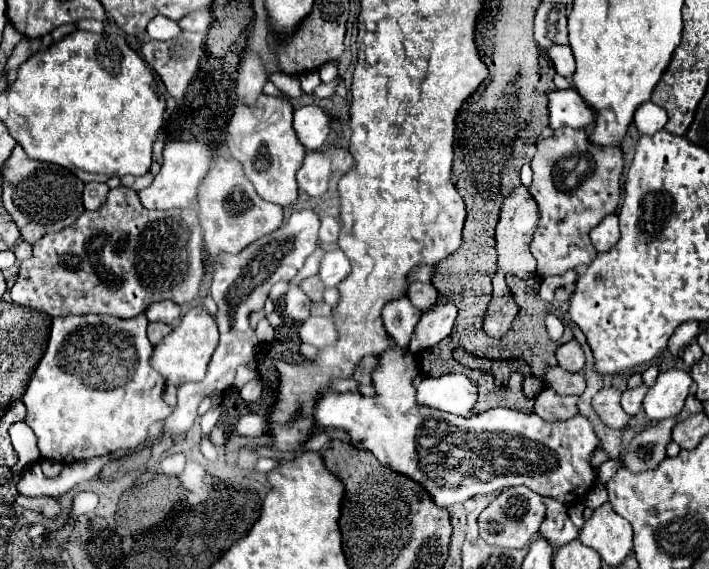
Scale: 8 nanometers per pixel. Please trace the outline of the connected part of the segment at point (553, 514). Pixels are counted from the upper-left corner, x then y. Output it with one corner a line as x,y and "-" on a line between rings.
543,498
543,500
545,500
545,506
547,506
547,516
541,524
539,534
555,548
577,540
579,528
569,520
567,506
559,504
557,500
551,500
551,498

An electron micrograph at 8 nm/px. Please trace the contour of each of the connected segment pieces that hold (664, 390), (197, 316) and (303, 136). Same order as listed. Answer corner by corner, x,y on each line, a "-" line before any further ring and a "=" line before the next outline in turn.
671,368
661,372
643,400
647,416
651,420
667,420
679,416
685,406
685,398
689,396
691,384
693,380
685,370
=
195,306
181,318
179,326
173,328
173,332
167,334
163,342
153,350
151,366
165,378
167,384
181,386
185,382
199,382
205,378
207,364
215,352
217,340
219,340
219,332
215,318
203,306
=
303,106
293,112
293,130
305,150
319,150
331,134
329,116
319,106

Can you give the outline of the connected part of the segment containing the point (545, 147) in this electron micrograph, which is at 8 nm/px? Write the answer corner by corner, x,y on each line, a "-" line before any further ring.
559,128
547,140
537,144
537,152
531,160
533,168
533,184
529,188
531,196
539,206
539,226
531,240
531,254
537,260
537,274
545,276
559,276
567,270
577,270
591,260
595,260
597,250
593,248
587,232
601,224
603,216
615,214
619,200
621,200
621,172
623,172
623,150
621,146
599,146
593,144
587,130
575,128

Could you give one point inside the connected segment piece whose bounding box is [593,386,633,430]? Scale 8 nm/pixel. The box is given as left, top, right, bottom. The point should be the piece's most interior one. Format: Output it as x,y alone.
606,403

